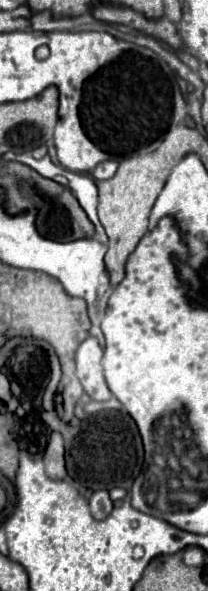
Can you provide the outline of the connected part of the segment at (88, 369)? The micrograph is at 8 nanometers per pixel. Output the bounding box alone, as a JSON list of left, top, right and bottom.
[76,336,112,402]

